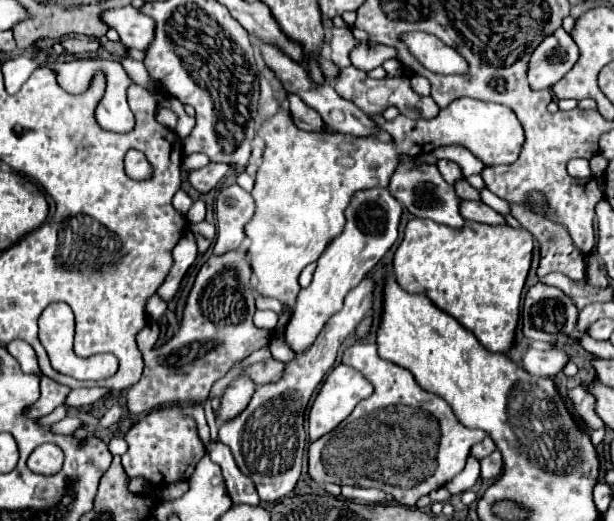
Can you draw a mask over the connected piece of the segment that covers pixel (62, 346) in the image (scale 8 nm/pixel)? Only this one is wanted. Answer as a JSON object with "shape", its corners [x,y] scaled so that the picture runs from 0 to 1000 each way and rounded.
{"shape":[[[86,582],[77,589],[77,597],[67,601],[67,612],[62,616],[67,662],[73,666],[83,704],[96,716],[106,716],[129,731],[164,731],[191,716],[194,693],[187,681],[151,681],[148,687],[132,687],[122,681],[119,672],[122,612],[121,603],[106,582]]]}

